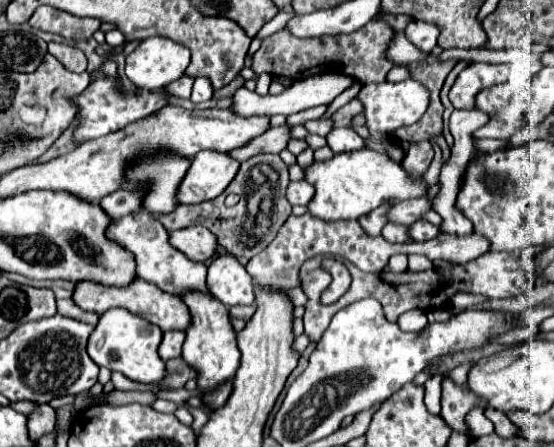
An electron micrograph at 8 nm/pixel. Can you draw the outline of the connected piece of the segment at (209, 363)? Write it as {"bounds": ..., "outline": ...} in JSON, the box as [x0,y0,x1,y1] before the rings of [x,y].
{"bounds":[183,290,239,394],"outline":[[[187,290],[183,296],[183,302],[189,308],[191,324],[185,330],[187,338],[183,344],[183,358],[189,366],[193,366],[199,372],[199,388],[203,394],[213,392],[223,380],[235,376],[239,366],[239,348],[237,348],[237,332],[233,330],[229,310],[217,302],[217,298],[211,298],[205,292],[199,290]]]}

